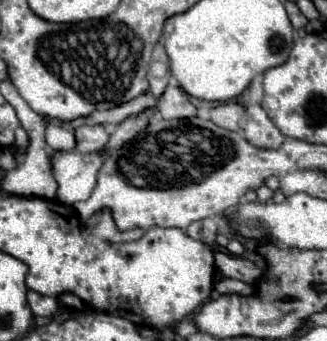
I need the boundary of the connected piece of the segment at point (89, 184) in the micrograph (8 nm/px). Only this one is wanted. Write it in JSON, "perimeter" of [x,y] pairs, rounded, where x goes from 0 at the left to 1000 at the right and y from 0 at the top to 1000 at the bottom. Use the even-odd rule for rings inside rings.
{"perimeter":[[[162,446],[156,493],[168,528],[180,528],[174,581],[199,598],[254,592],[272,581],[297,540],[297,510],[315,481],[315,452],[248,446]]]}

